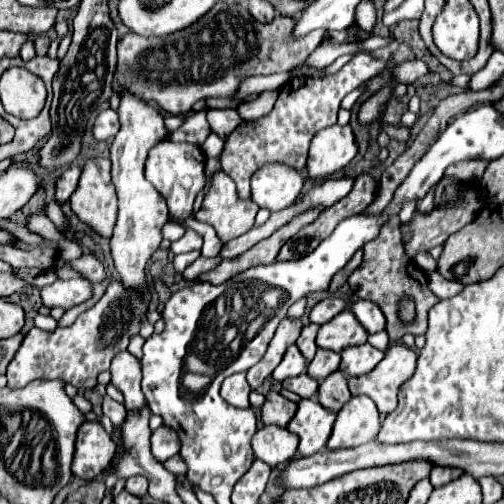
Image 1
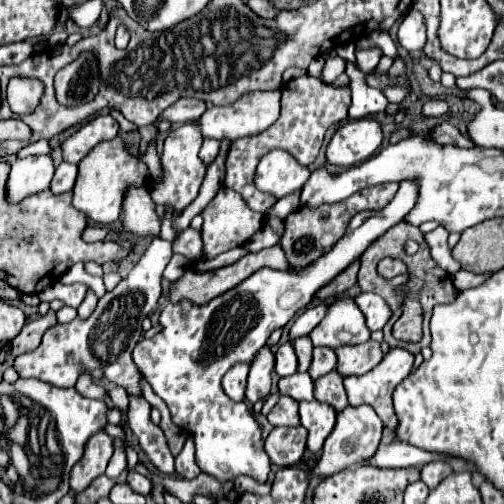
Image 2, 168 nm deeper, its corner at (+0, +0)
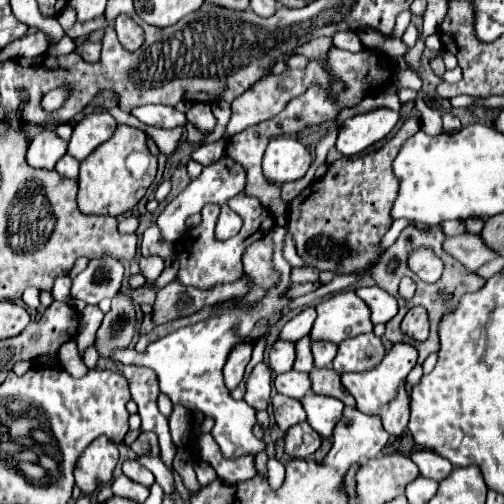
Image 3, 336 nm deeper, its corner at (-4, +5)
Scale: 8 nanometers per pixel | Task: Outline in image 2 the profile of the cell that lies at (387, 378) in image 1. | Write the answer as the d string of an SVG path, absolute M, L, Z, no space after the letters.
M390 350L382 362L372 368L368 374L364 376L350 376L350 378L344 378L344 388L348 392L348 400L352 406L360 406L360 404L368 404L372 406L378 416L382 418L384 426L390 428L390 430L396 430L398 426L398 420L396 420L396 414L394 414L394 406L392 406L392 392L394 388L412 372L412 364L414 364L414 356L408 352L408 350Z

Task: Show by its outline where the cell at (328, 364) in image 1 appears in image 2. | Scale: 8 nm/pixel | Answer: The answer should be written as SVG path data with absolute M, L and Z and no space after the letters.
M314 348L314 360L310 364L308 374L312 376L312 380L316 380L326 372L332 372L334 366L336 366L336 354L332 348Z

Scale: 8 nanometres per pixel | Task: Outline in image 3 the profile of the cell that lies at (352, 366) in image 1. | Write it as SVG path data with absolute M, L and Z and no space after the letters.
M374 333L346 339L338 345L338 355L332 367L338 373L346 371L370 371L384 359L384 345Z

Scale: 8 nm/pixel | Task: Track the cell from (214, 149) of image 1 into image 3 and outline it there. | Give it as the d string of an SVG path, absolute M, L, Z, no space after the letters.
M218 139L214 143L204 143L192 151L192 159L202 165L210 165L210 163L216 163L224 155L224 149L226 149L224 139Z

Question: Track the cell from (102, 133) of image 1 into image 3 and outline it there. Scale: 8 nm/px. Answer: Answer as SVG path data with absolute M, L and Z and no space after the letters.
M98 111L86 115L80 123L74 125L72 139L68 143L68 155L82 161L88 157L98 145L106 143L118 127L118 121L108 111Z

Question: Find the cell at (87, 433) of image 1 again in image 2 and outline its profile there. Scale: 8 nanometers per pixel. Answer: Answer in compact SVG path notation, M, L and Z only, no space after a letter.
M98 432L94 434L88 444L86 444L86 450L84 450L84 456L82 460L72 468L70 472L70 488L78 494L82 492L84 488L88 488L88 484L104 474L110 458L114 454L114 444L112 444L112 438L106 434L106 432Z

